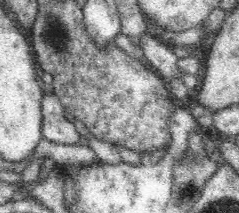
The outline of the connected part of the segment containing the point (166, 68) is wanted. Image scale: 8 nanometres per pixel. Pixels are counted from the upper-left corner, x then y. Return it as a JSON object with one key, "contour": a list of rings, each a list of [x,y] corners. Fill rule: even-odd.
{"contour":[[[149,31],[144,32],[140,38],[140,47],[147,63],[164,81],[168,79],[181,79],[184,75],[177,65],[178,56],[174,55],[173,47],[166,42],[159,42]]]}

